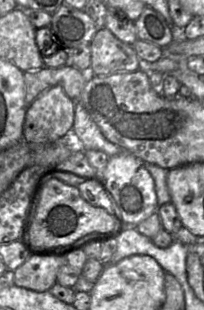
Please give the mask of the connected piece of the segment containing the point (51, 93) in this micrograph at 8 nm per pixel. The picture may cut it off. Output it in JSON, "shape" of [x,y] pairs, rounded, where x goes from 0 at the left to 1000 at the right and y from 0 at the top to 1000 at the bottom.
{"shape":[[[265,277],[196,303],[132,345],[113,452],[152,465],[230,465],[338,442],[368,329],[299,277]]]}

